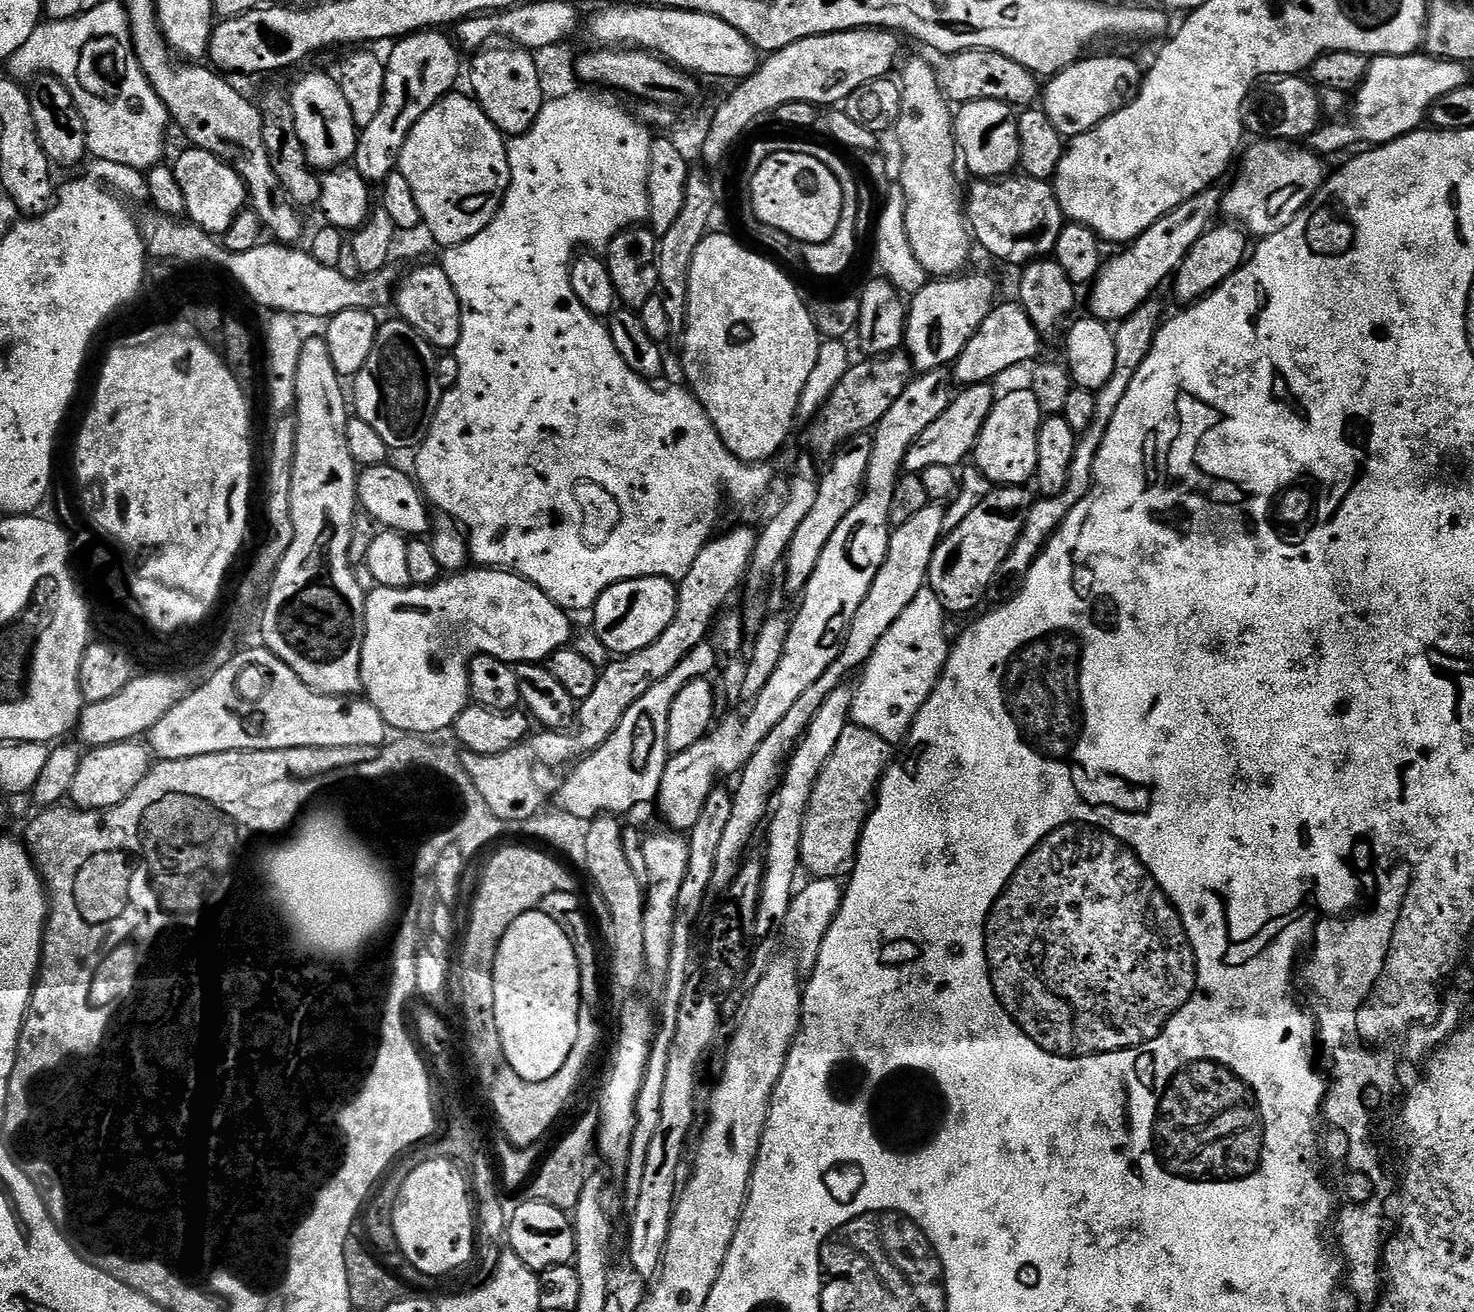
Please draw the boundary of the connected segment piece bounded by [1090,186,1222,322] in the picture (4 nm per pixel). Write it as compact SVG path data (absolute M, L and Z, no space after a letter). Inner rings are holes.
M1216 186L1199 192L1197 196L1182 202L1174 211L1168 212L1161 220L1154 222L1154 226L1146 229L1123 250L1117 251L1120 253L1105 263L1091 285L1091 315L1105 322L1119 322L1134 314L1134 310L1138 310L1147 300L1153 299L1155 292L1152 291L1167 276L1169 279L1175 273L1183 264L1194 242L1198 242L1198 238L1202 238L1217 219L1215 216L1218 216L1221 199L1221 189Z

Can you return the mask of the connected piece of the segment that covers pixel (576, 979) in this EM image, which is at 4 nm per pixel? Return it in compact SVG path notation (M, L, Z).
M542 911L527 912L522 914L510 926L510 930L506 930L506 934L502 938L502 942L498 946L498 954L494 962L494 1018L498 1026L498 1034L502 1042L502 1050L504 1051L504 1064L512 1067L512 1072L517 1081L523 1082L525 1085L530 1084L547 1084L555 1081L559 1072L563 1071L567 1066L567 1059L570 1058L571 1051L574 1050L575 1039L578 1038L579 1024L579 1006L580 1006L580 964L576 955L576 947L573 946L572 940L568 937L562 926L558 926L558 922L554 922L554 918L550 918Z

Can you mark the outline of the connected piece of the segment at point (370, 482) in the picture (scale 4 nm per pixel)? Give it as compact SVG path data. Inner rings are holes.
M391 463L379 464L373 468L365 468L359 473L356 481L356 495L361 509L364 508L369 517L377 525L385 529L400 532L409 538L424 538L429 535L434 520L430 513L430 505L417 481L408 476L400 468L392 468Z

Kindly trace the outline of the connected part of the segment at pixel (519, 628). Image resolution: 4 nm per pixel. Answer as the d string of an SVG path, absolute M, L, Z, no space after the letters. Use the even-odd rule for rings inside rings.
M472 566L463 572L449 575L439 579L431 587L410 588L381 588L373 587L367 593L364 601L365 638L361 650L361 682L363 695L382 714L382 718L388 723L389 729L400 731L400 734L428 734L424 732L440 732L443 728L451 729L456 723L458 714L468 707L470 693L468 691L468 664L475 656L493 656L507 664L517 666L520 664L538 664L547 661L559 648L569 647L573 639L572 624L569 613L558 607L541 588L534 586L526 578L516 575L512 570L501 570L487 566Z

